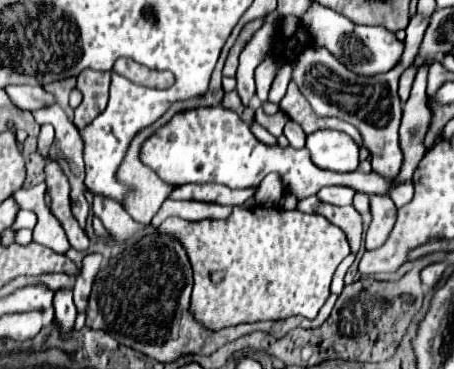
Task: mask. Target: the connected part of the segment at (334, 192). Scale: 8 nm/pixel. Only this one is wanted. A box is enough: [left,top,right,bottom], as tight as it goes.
[317,187,355,205]

